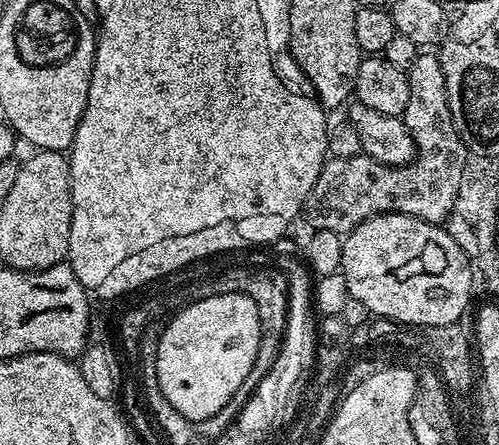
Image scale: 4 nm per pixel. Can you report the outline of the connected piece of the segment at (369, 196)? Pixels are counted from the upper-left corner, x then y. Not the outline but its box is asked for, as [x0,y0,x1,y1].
[303,50,467,234]

